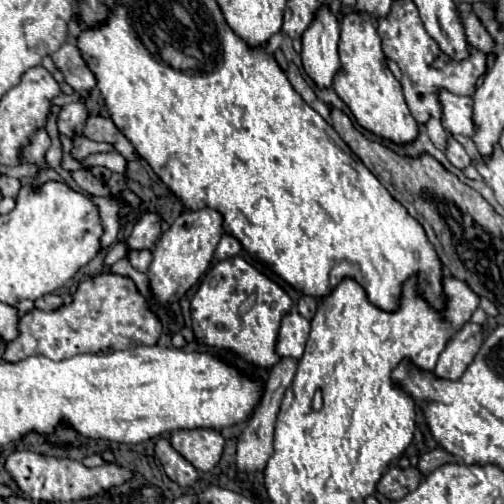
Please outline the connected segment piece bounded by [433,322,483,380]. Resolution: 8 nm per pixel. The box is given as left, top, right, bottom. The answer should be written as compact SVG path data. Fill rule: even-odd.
M467 322L459 332L455 332L451 342L439 356L437 366L433 370L435 376L445 380L461 378L467 364L471 364L473 356L477 354L481 342L483 342L483 328L475 322Z

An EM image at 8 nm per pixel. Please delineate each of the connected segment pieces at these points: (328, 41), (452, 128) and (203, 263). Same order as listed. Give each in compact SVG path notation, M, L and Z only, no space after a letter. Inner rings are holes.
M321 4L315 12L313 22L303 32L303 68L315 80L319 88L333 84L333 76L339 70L337 56L339 22L327 4Z
M441 92L443 104L443 128L451 134L465 134L473 136L477 126L473 122L473 98L455 96L451 92Z
M201 208L181 212L171 228L159 238L153 248L153 262L147 274L151 280L151 292L163 306L177 302L193 284L201 280L201 276L211 266L215 246L219 244L223 232L223 216L213 208Z

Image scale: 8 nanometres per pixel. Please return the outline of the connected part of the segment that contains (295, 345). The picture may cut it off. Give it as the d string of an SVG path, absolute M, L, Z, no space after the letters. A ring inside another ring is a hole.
M291 310L281 320L275 352L283 358L289 356L299 360L305 350L307 338L309 338L309 320L305 320L297 310Z

